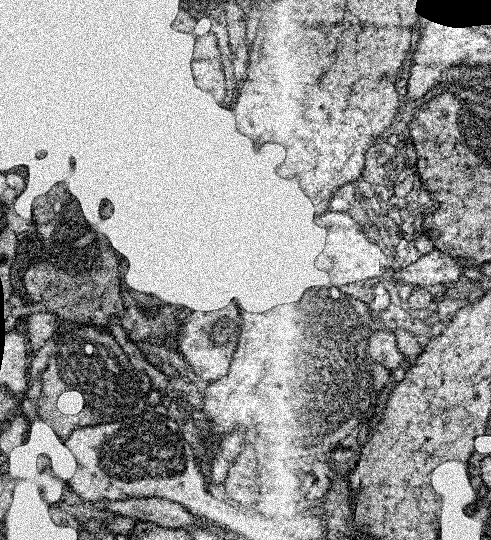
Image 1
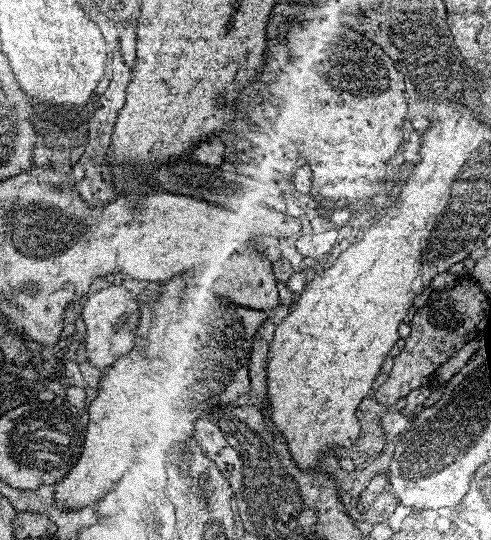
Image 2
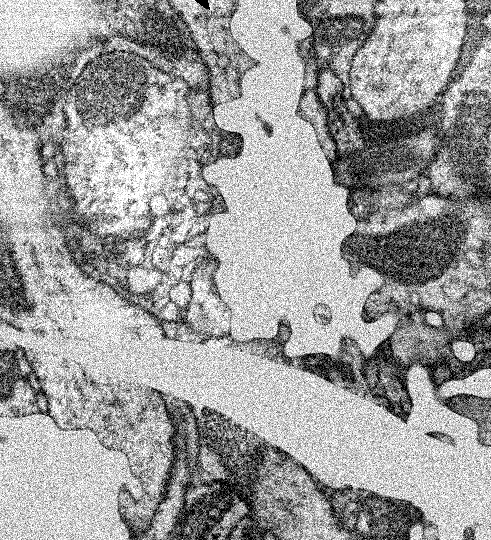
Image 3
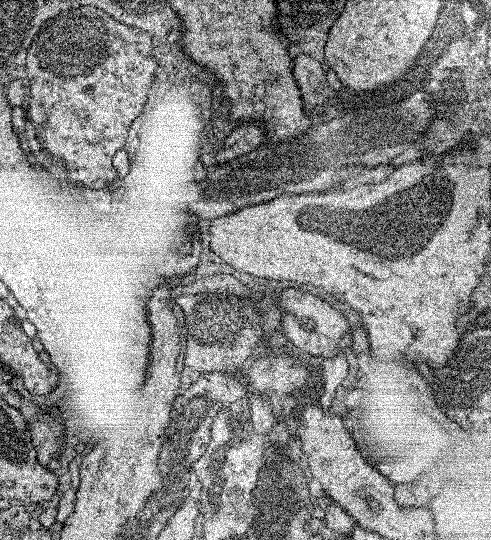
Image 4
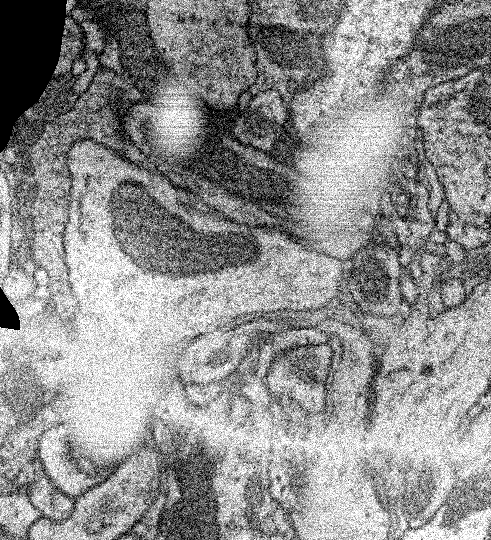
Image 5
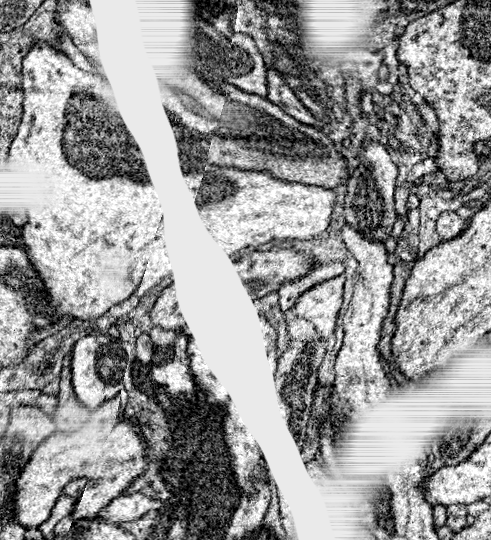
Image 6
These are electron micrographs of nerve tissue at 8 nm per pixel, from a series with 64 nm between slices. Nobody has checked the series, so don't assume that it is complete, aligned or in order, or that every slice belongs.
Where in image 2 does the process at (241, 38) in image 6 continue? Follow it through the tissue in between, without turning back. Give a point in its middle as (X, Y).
(127, 35)

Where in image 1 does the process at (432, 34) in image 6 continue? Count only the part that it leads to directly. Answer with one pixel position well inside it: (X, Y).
(476, 167)

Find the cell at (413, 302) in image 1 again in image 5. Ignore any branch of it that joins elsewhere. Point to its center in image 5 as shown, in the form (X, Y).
(453, 293)

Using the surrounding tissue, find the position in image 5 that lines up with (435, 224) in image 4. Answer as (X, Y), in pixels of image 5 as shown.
(126, 240)

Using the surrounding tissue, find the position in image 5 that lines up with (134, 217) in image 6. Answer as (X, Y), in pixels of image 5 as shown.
(175, 305)

